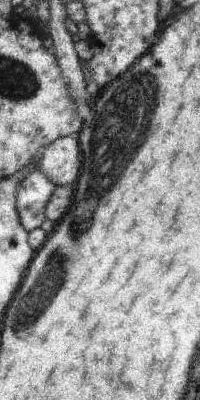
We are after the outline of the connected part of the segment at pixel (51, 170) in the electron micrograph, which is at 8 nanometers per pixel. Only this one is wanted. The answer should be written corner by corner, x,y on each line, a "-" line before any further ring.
74,136
53,142
38,165
55,186
75,186
81,172
81,143

